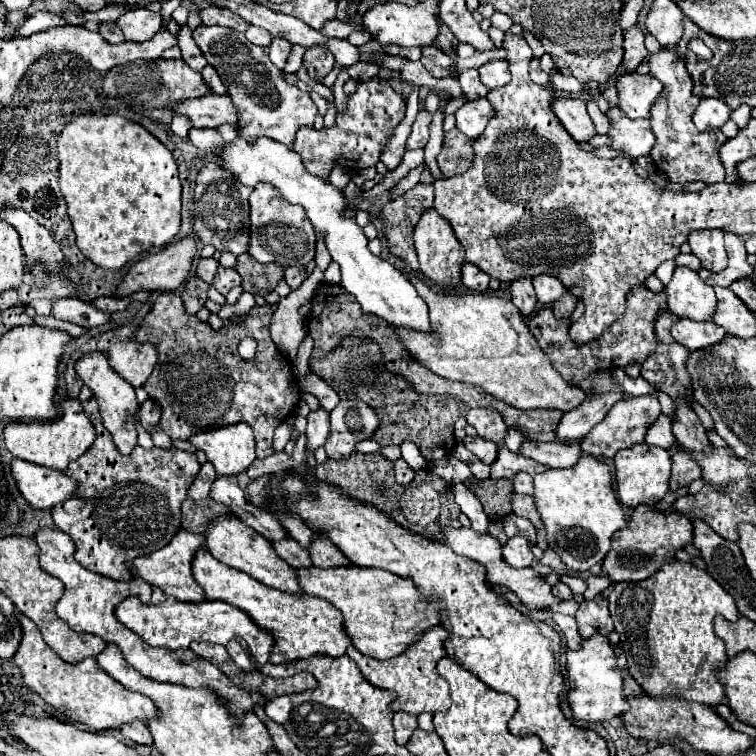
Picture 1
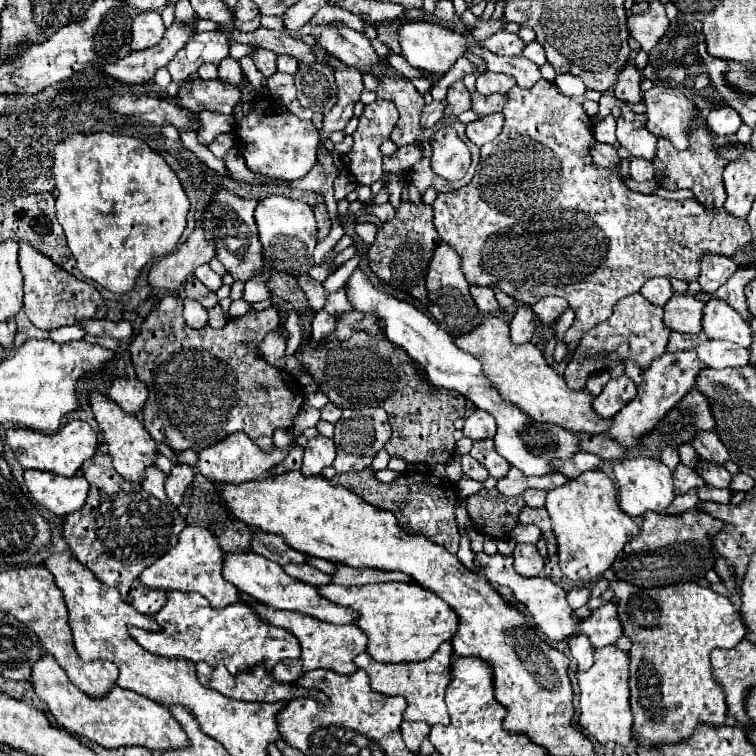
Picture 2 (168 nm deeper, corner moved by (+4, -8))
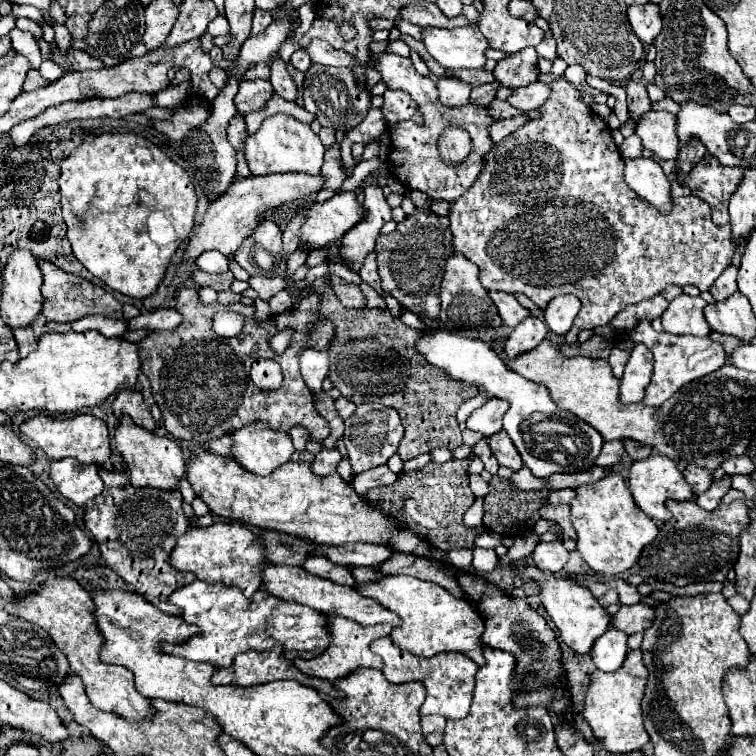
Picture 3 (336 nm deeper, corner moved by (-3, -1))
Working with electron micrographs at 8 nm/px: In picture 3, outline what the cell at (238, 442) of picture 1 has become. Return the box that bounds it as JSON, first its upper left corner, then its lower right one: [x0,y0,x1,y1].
[232,421,296,475]

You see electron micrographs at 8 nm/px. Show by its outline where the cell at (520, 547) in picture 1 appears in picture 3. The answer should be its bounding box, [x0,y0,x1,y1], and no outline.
[532,541,568,573]

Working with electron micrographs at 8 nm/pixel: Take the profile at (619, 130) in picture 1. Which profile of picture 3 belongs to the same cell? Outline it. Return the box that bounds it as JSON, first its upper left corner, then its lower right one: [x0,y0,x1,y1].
[636,111,680,159]

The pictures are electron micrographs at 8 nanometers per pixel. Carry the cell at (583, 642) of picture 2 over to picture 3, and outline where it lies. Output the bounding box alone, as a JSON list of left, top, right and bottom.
[592,629,628,671]

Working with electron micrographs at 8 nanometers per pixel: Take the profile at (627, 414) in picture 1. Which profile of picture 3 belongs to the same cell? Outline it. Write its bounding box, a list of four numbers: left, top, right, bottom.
[630,319,726,405]

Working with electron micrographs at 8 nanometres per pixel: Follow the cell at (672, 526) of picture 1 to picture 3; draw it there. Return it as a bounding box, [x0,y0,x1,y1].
[638,499,750,587]

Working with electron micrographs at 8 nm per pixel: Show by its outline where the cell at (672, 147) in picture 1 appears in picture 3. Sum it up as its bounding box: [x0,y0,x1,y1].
[688,155,744,225]

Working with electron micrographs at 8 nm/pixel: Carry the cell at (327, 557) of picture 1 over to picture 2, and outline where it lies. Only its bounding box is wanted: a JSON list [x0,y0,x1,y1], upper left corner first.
[331,564,411,586]

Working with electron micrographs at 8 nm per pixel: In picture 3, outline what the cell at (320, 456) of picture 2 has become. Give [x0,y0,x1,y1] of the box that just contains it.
[312,449,342,477]

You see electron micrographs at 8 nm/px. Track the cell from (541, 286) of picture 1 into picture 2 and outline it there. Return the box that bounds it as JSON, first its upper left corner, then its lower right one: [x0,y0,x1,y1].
[531,296,567,324]

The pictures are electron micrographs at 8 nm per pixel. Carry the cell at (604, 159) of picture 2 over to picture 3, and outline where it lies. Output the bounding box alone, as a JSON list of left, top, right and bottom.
[624,159,672,213]

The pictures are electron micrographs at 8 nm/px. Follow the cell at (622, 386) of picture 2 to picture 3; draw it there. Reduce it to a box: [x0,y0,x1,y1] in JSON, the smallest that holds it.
[620,343,652,403]

